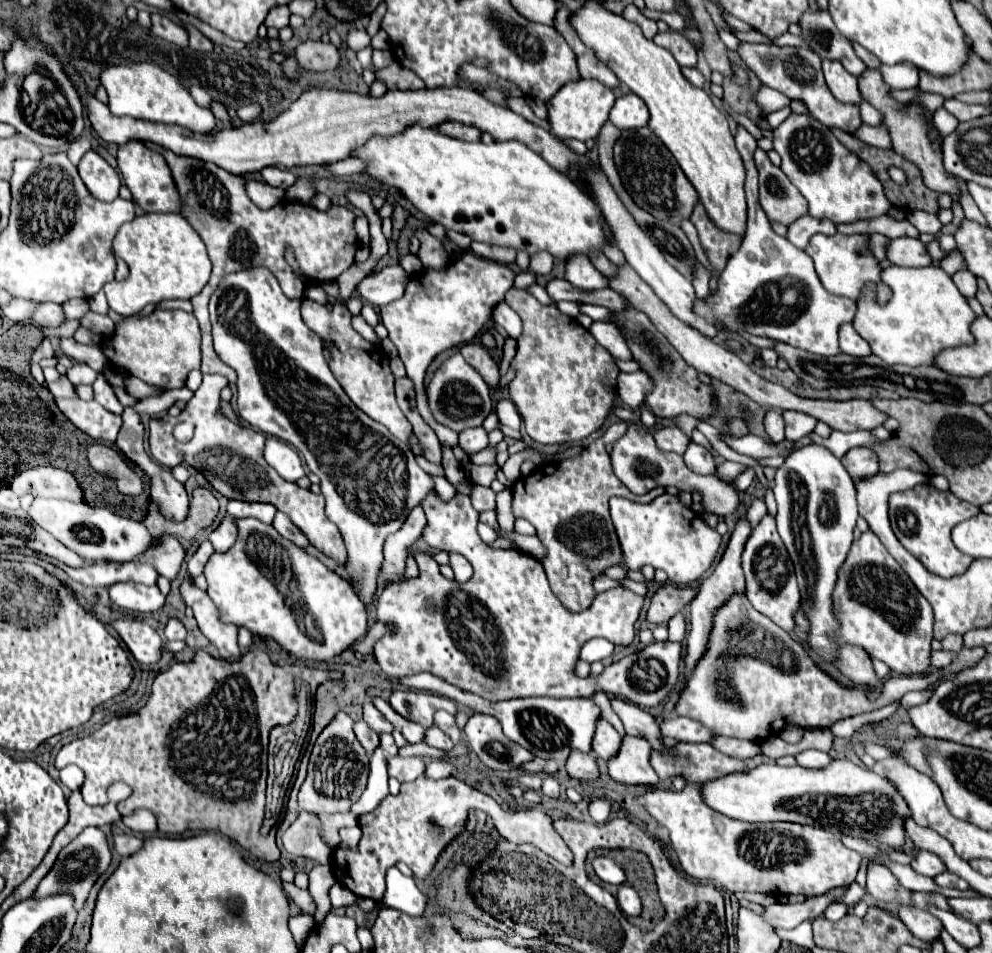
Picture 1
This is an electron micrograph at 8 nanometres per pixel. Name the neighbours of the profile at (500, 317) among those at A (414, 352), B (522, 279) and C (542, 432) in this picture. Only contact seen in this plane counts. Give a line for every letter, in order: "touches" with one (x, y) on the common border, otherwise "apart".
A: touches (493, 308)
B: apart
C: touches (518, 315)

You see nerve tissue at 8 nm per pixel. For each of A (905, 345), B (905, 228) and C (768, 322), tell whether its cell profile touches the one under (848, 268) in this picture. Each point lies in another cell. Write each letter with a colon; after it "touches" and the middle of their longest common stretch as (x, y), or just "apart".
A: touches (885, 284)
B: touches (853, 233)
C: touches (821, 283)

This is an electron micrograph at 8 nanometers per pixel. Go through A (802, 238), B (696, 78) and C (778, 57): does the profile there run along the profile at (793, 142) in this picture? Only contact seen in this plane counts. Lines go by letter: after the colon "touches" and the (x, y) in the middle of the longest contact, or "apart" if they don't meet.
A: touches (822, 218)
B: apart
C: touches (819, 120)

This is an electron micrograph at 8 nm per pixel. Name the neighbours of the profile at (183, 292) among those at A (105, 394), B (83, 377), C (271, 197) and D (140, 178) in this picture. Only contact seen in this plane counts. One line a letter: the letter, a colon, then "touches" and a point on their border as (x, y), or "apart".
A: apart
B: apart
C: apart
D: touches (162, 212)

